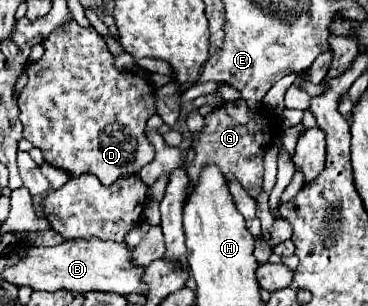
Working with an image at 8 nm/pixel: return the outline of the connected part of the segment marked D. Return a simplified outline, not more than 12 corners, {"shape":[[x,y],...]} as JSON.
{"shape":[[75,20],[17,94],[47,164],[103,186],[155,156],[155,88]]}

